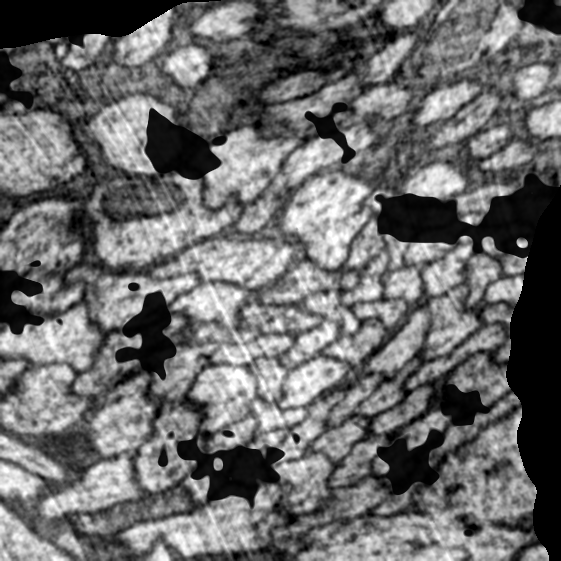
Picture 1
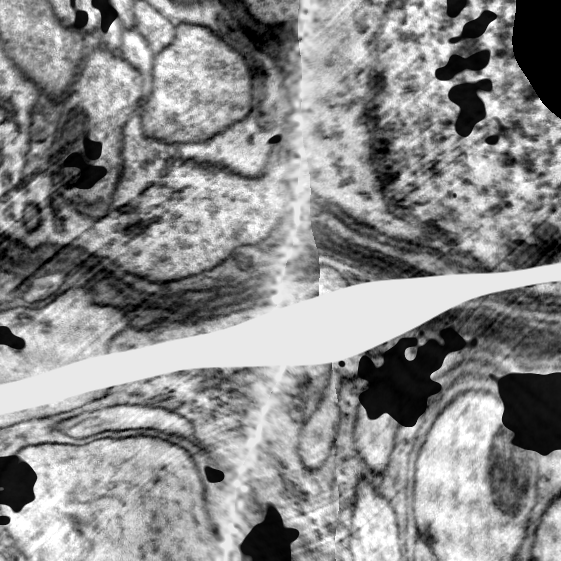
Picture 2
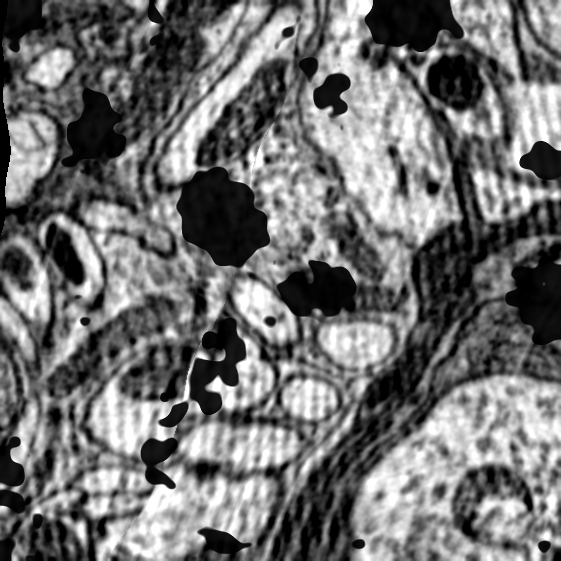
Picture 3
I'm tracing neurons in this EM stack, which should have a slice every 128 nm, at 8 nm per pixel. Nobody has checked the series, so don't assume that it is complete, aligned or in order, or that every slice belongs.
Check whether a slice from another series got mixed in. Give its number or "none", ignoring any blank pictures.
1

